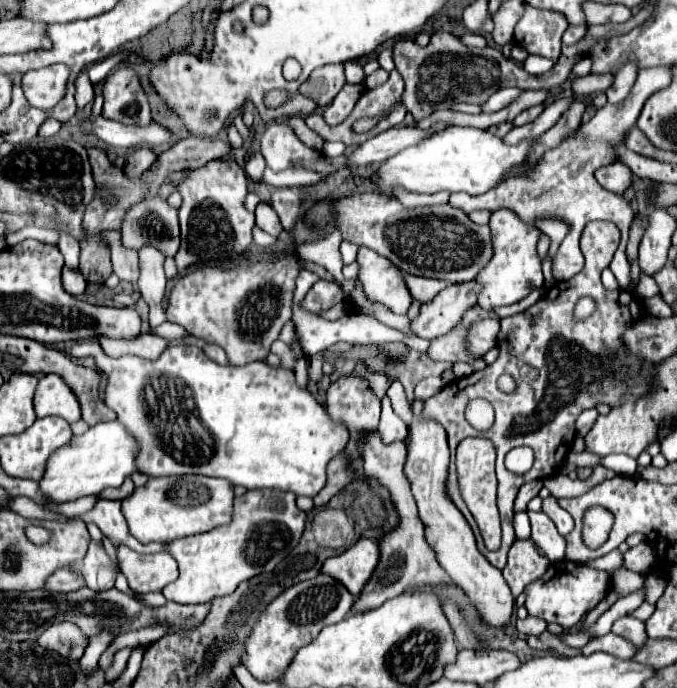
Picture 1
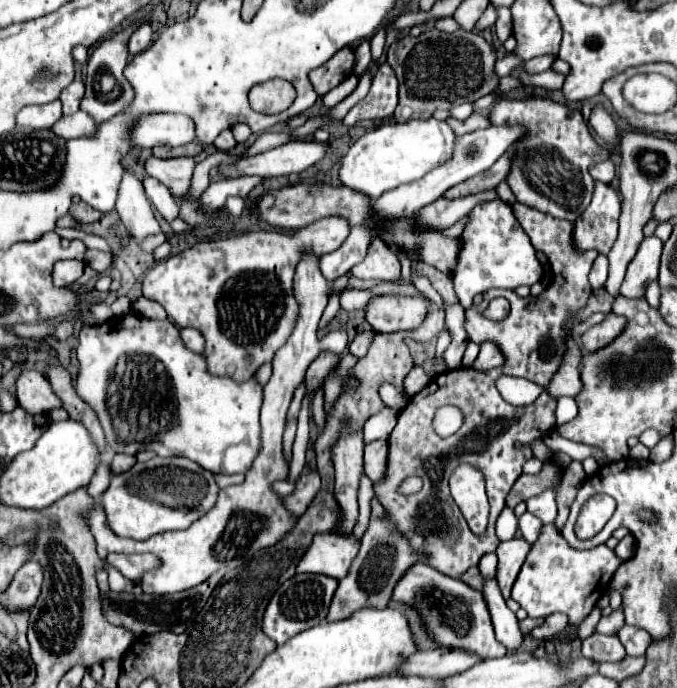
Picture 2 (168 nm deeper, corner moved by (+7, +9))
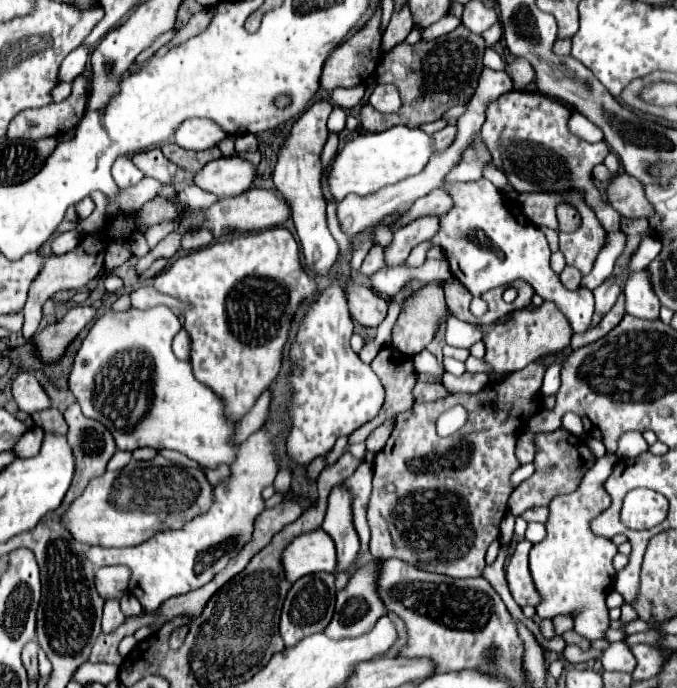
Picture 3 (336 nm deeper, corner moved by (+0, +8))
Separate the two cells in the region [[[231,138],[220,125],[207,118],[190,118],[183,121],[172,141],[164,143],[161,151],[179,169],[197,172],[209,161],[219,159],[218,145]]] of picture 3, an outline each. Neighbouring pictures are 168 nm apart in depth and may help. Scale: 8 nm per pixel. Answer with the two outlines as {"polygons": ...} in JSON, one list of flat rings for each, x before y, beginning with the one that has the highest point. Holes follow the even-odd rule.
{"polygons":[[[190,118,183,121,172,138,173,143,184,149,202,151,217,147,230,133,207,118]],[[173,141,164,143,161,151,169,161,175,163,179,169,187,169,187,171,197,172,204,167,209,161,219,159,222,153,219,147,211,147,211,149,194,151,184,149]]]}

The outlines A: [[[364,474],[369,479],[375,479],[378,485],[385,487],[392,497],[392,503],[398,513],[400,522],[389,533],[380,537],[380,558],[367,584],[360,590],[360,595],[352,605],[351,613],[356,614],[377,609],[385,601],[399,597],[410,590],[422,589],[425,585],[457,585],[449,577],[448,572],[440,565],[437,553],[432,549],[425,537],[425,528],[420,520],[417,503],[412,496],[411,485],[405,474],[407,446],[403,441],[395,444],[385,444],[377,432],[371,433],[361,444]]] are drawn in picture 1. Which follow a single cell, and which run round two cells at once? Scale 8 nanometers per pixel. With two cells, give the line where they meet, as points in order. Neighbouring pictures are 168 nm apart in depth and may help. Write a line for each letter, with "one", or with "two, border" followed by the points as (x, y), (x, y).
A: one

